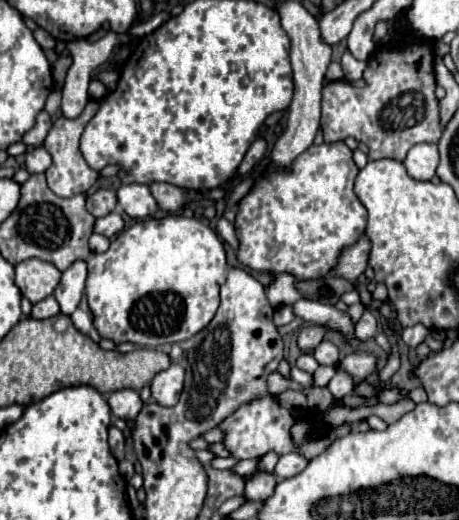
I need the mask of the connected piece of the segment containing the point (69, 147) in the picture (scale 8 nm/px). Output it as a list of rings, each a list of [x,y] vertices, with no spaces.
[[[88,102],[86,110],[76,118],[76,120],[68,120],[68,118],[58,118],[50,130],[50,134],[46,136],[44,148],[50,152],[52,156],[52,166],[46,172],[48,178],[48,186],[52,188],[54,194],[58,196],[74,196],[78,192],[87,192],[91,187],[91,180],[94,174],[91,174],[91,168],[86,164],[86,160],[80,156],[80,148],[78,148],[78,140],[80,134],[84,130],[84,126],[88,124],[88,120],[96,114],[98,110],[98,102]]]

